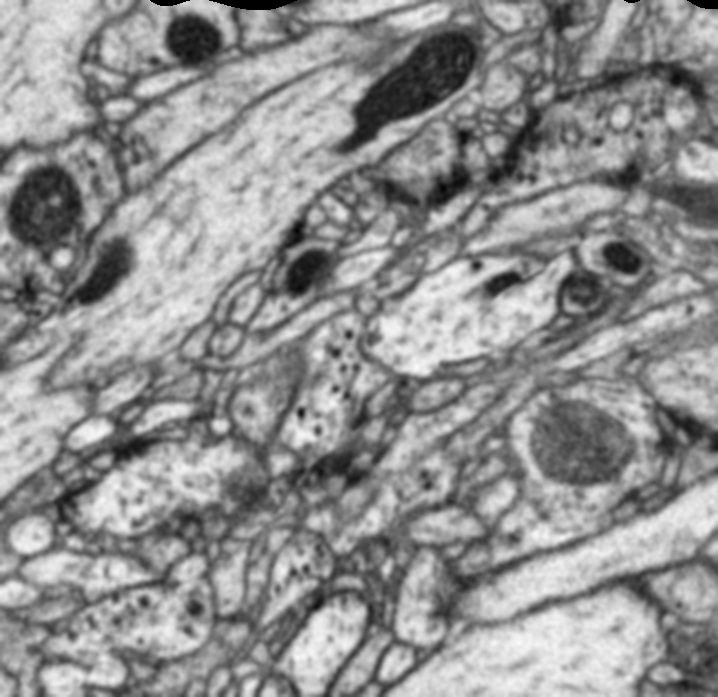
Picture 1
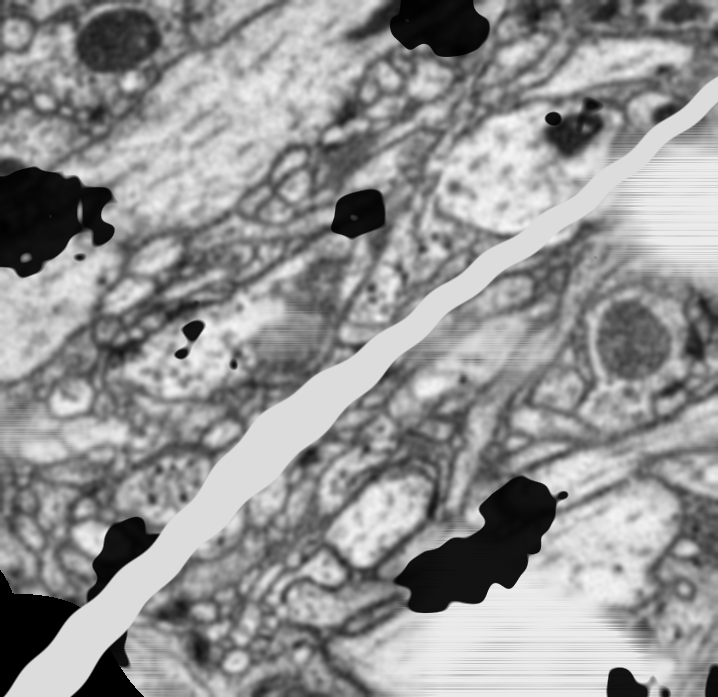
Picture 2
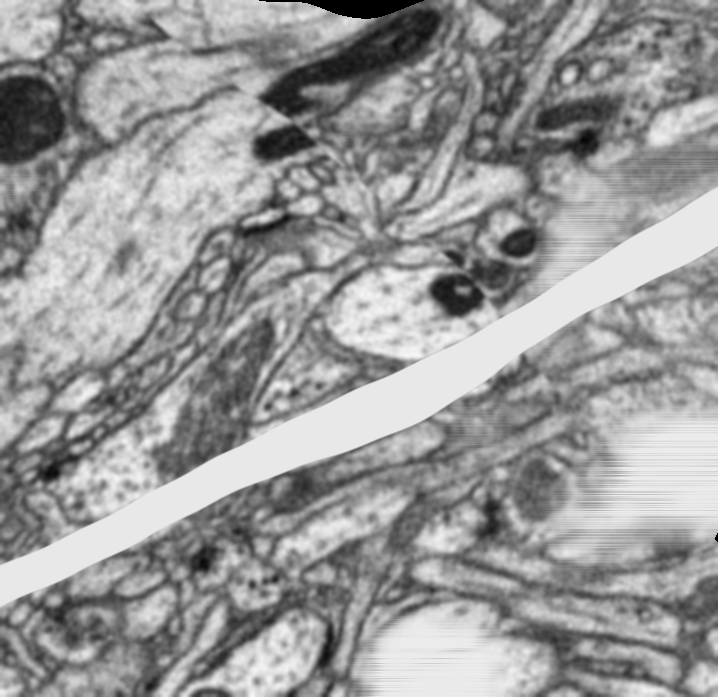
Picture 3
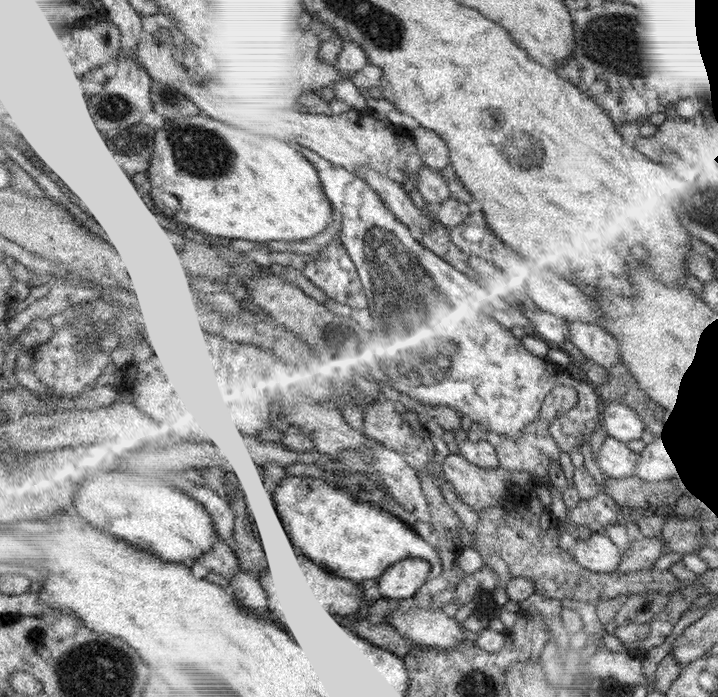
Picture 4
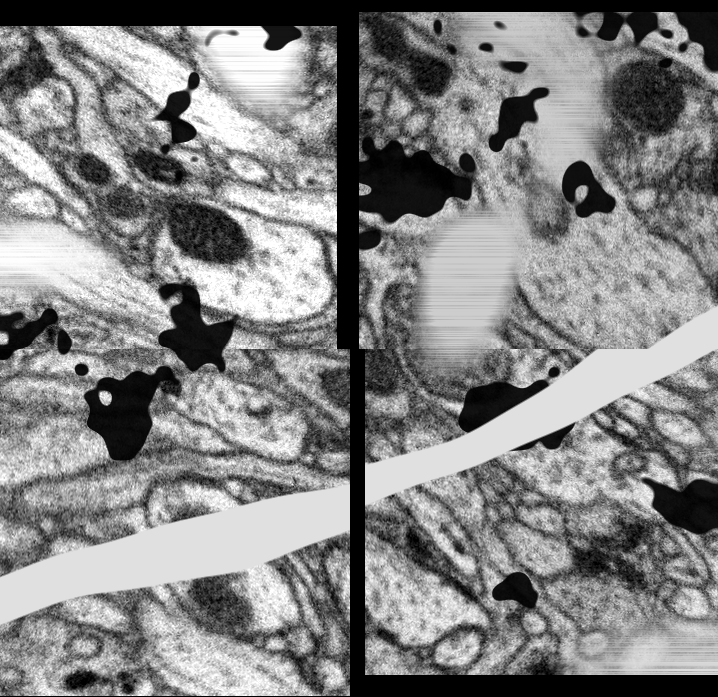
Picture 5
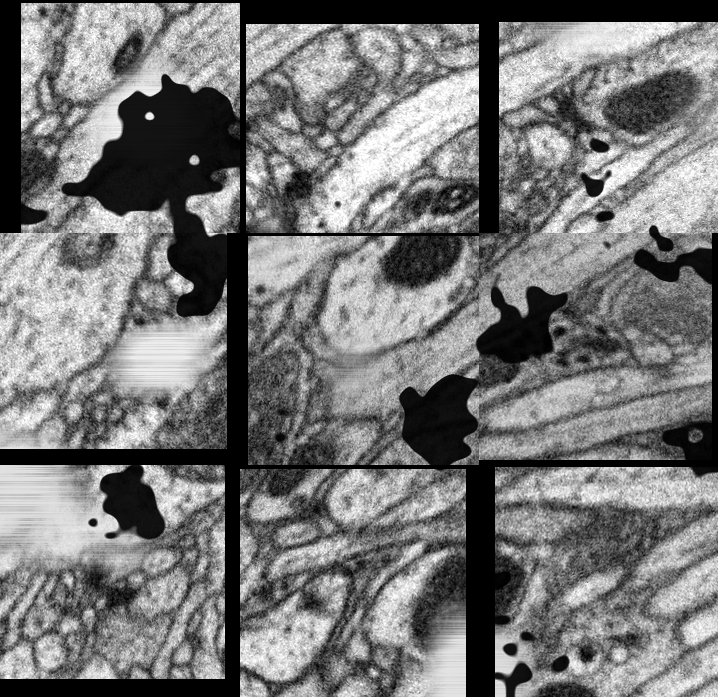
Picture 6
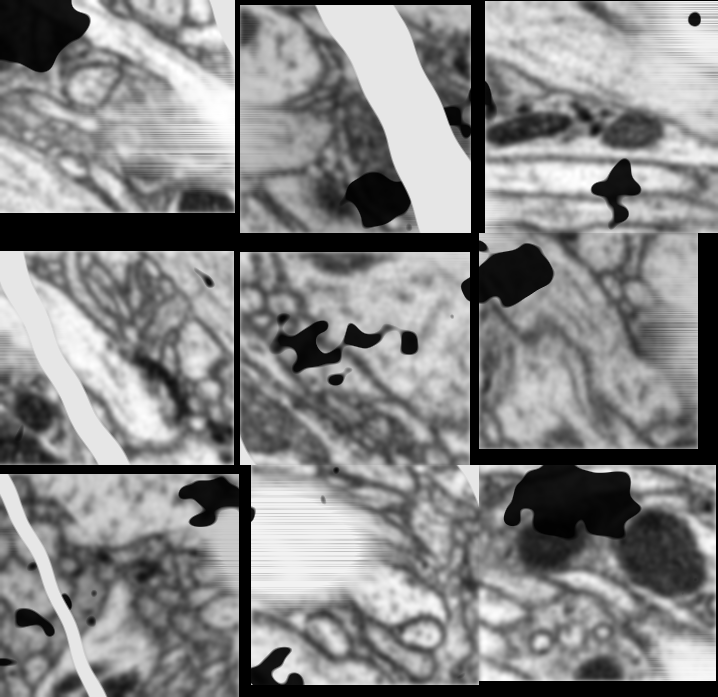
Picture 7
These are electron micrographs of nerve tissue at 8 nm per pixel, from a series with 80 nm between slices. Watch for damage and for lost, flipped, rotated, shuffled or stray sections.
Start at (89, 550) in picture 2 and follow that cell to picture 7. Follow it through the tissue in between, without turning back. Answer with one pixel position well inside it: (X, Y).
(225, 611)

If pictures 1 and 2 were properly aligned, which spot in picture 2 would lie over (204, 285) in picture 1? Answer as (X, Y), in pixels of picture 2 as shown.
(260, 149)

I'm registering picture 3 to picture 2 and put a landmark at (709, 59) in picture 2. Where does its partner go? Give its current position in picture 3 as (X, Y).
(568, 169)

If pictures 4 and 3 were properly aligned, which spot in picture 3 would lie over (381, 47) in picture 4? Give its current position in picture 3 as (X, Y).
(270, 161)

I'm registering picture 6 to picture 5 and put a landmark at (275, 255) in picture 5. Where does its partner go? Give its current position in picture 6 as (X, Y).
(377, 274)

